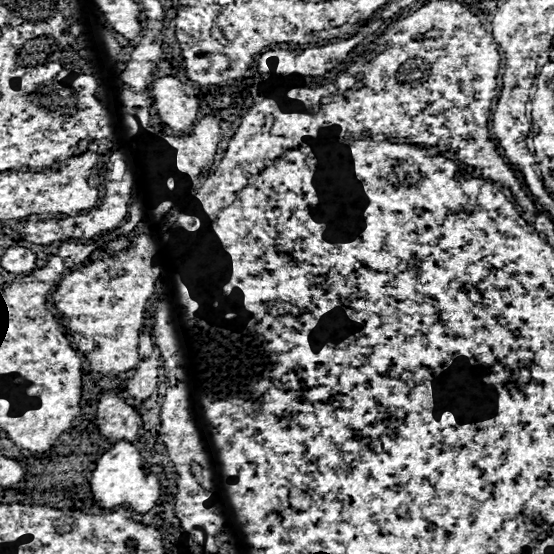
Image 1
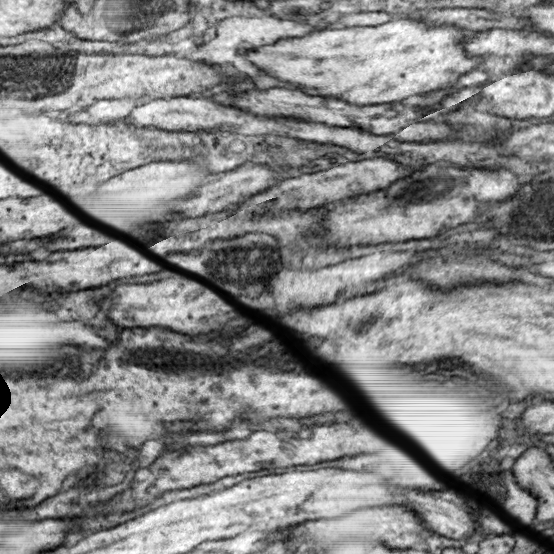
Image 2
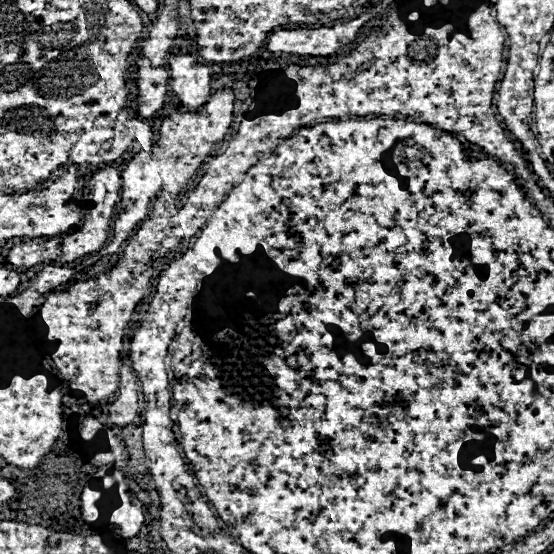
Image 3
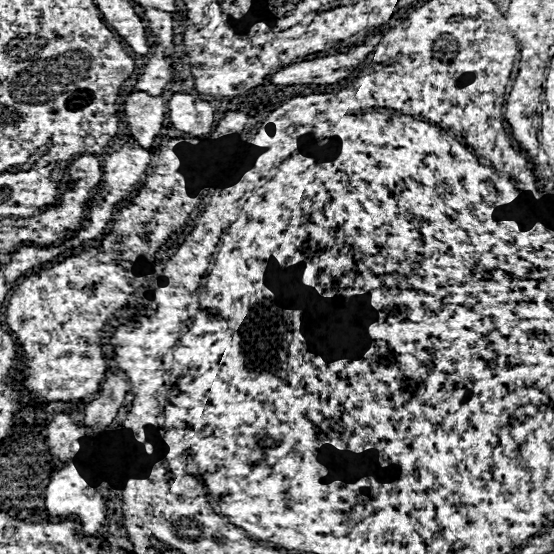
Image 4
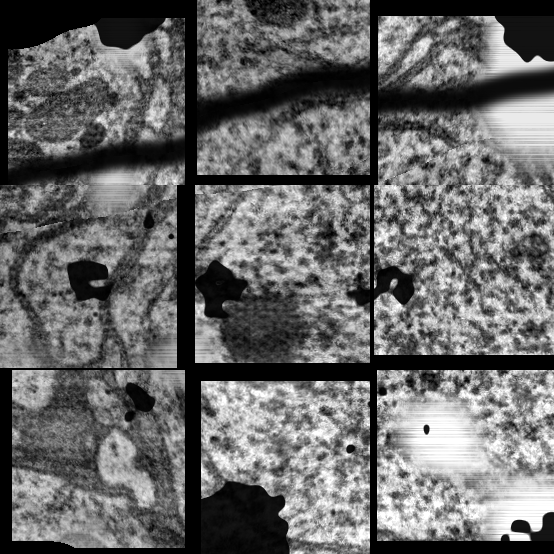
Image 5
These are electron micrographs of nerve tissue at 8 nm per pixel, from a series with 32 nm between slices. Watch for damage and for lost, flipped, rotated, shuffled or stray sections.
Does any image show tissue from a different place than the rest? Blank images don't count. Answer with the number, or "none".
2

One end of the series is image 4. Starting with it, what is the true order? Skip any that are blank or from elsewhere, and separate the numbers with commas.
4, 5, 3, 1

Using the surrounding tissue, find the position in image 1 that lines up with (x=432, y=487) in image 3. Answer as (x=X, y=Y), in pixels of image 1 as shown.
(x=420, y=508)

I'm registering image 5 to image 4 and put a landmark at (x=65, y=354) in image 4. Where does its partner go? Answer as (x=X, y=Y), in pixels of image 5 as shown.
(x=72, y=321)

